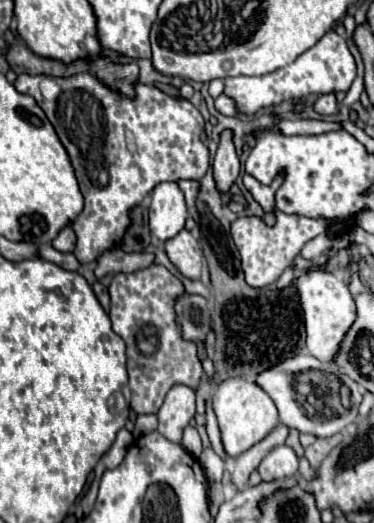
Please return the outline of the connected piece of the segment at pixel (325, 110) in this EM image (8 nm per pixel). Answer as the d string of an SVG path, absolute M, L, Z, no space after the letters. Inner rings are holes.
M321 94L321 96L317 96L317 100L315 100L315 104L313 104L313 110L315 110L317 114L323 114L323 116L337 114L335 94Z

